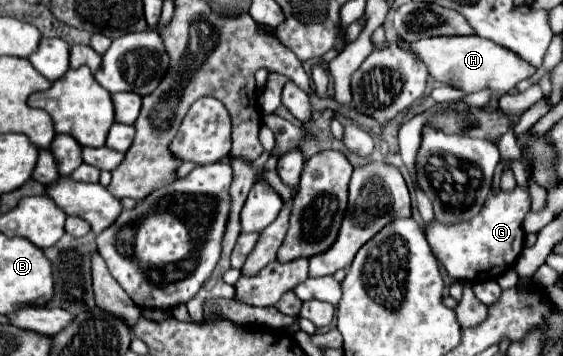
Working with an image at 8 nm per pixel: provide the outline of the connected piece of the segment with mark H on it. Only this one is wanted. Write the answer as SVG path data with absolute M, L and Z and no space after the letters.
M436 36L436 38L422 38L418 42L398 42L398 46L412 50L418 58L422 58L428 66L428 72L452 88L464 90L464 92L478 92L478 90L492 90L496 92L496 100L488 100L484 104L484 110L496 110L498 98L506 94L510 88L514 88L520 80L532 76L536 72L534 66L530 66L526 60L522 60L516 52L494 44L486 38L478 36Z

